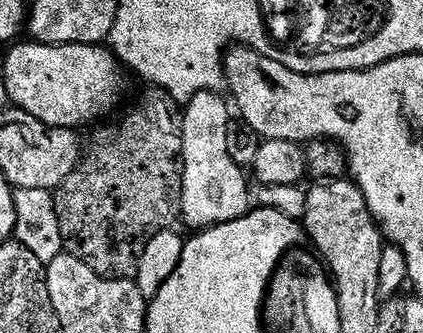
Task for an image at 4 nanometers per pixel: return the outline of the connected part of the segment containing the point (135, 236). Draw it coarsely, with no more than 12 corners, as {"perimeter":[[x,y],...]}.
{"perimeter":[[147,91],[53,191],[65,245],[137,279],[182,212],[183,111]]}

